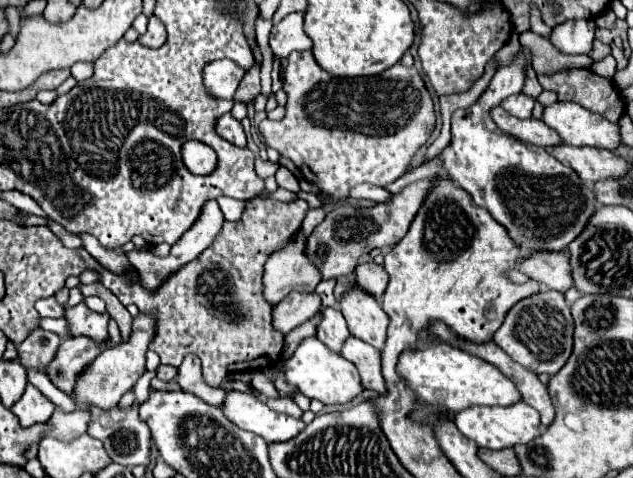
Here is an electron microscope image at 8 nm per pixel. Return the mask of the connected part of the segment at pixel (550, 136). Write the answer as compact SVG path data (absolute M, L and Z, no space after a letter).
M501 106L491 108L489 114L491 114L493 122L505 134L511 134L525 144L535 144L535 146L557 146L557 144L561 144L559 136L555 136L555 130L549 130L549 126L537 118L521 120L521 118L515 118L509 112L505 112Z

